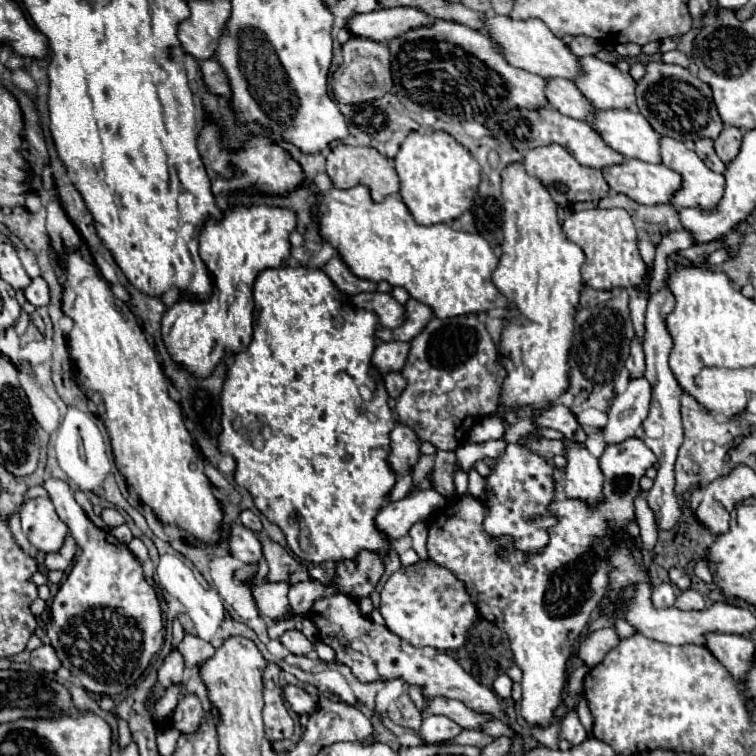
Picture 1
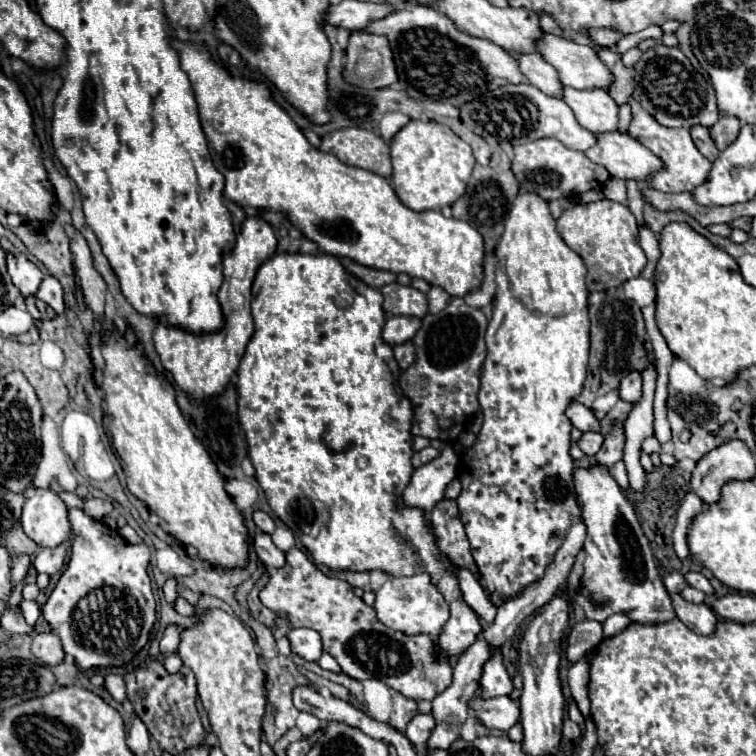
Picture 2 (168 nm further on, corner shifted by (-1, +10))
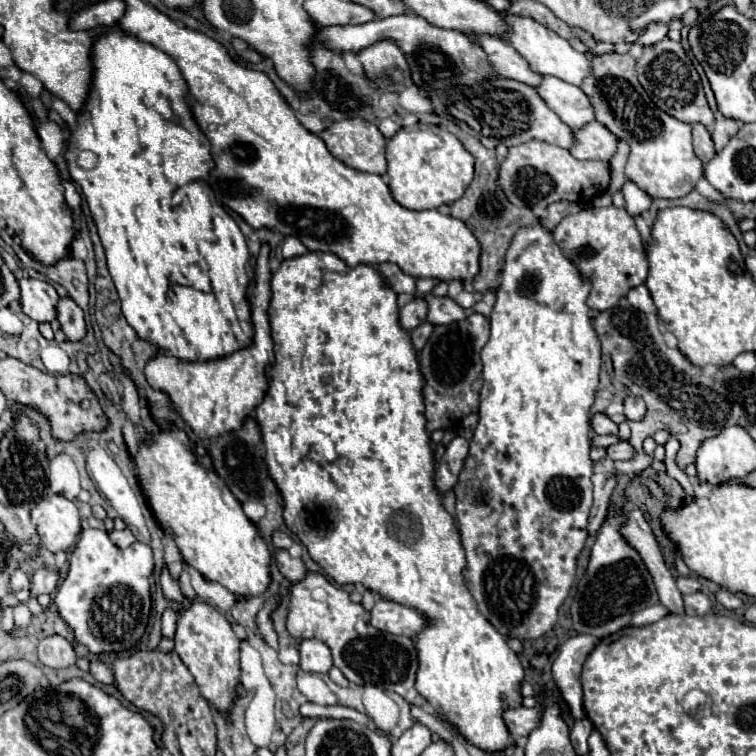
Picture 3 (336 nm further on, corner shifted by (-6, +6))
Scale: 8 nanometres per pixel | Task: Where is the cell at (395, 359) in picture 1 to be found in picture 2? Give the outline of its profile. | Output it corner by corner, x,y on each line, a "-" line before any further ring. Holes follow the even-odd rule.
391,316
383,328
383,340
389,344
403,344
415,336
421,320
413,316

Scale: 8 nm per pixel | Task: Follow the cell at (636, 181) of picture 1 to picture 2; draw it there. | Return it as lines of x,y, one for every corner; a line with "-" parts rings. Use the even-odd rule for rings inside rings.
599,132
597,142
585,152
589,160
609,170
613,178
645,180
659,170
663,162
637,140
619,132

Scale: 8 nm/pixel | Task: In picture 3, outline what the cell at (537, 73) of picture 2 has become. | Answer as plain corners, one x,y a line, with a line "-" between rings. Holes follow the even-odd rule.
476,36
474,40
488,52
488,58
492,60
492,68
496,68
498,76
512,78
534,88
540,86
544,76
534,72
512,44
494,36

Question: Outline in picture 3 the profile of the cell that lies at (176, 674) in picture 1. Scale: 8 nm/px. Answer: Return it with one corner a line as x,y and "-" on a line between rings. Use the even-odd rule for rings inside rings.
166,610
164,614
162,614
162,634
164,634
164,638
174,638
174,634
176,634
176,620
178,620
178,614
174,612
174,610

